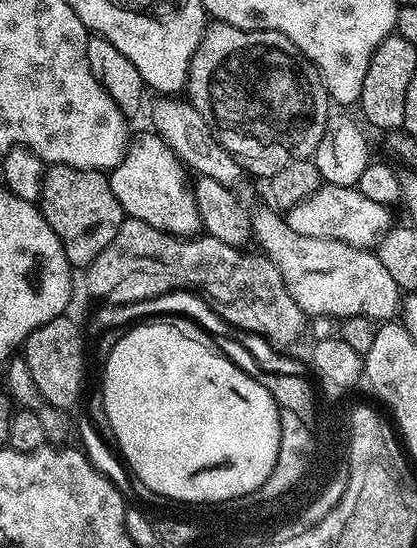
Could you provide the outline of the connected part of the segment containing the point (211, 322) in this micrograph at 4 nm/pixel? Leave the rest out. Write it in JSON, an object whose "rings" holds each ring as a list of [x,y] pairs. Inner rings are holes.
{"rings":[[[171,292],[169,294],[159,294],[157,296],[146,296],[141,300],[130,300],[127,306],[102,306],[94,315],[90,322],[95,326],[98,332],[112,329],[114,326],[123,326],[137,323],[139,320],[149,319],[151,316],[170,316],[166,314],[173,313],[174,316],[180,316],[184,310],[190,310],[190,320],[199,322],[210,334],[227,334],[238,346],[243,346],[250,353],[250,358],[255,362],[258,370],[267,370],[276,372],[280,376],[303,376],[308,370],[307,363],[298,358],[289,358],[289,353],[283,352],[279,347],[273,346],[267,338],[262,338],[259,334],[253,334],[247,330],[241,330],[239,326],[231,326],[216,311],[210,309],[210,305],[203,302],[199,295],[193,292]]]}

